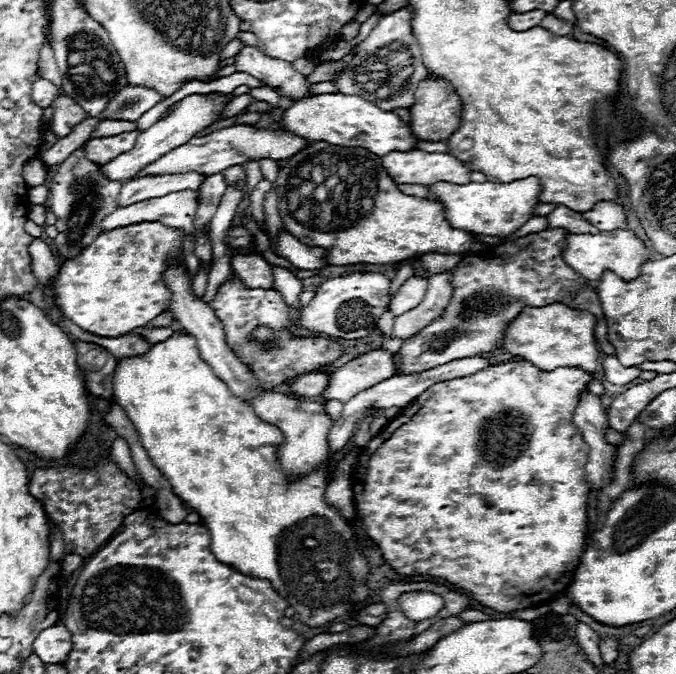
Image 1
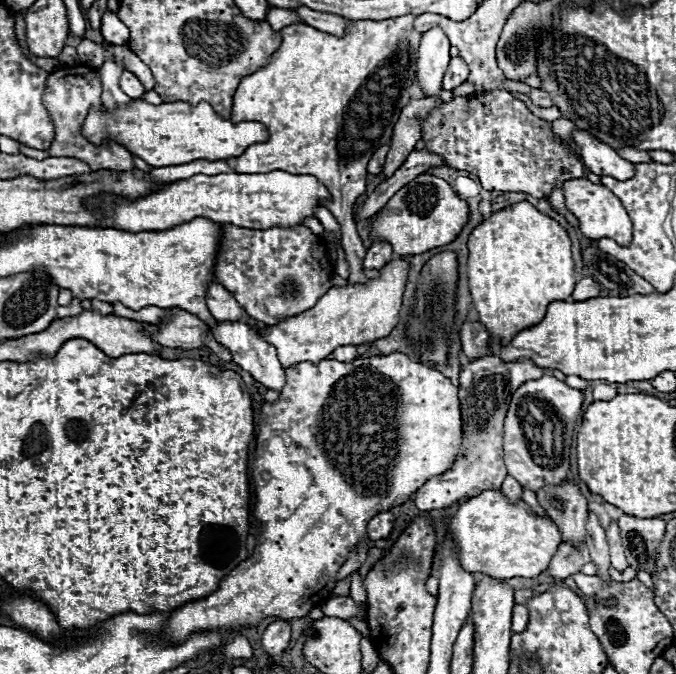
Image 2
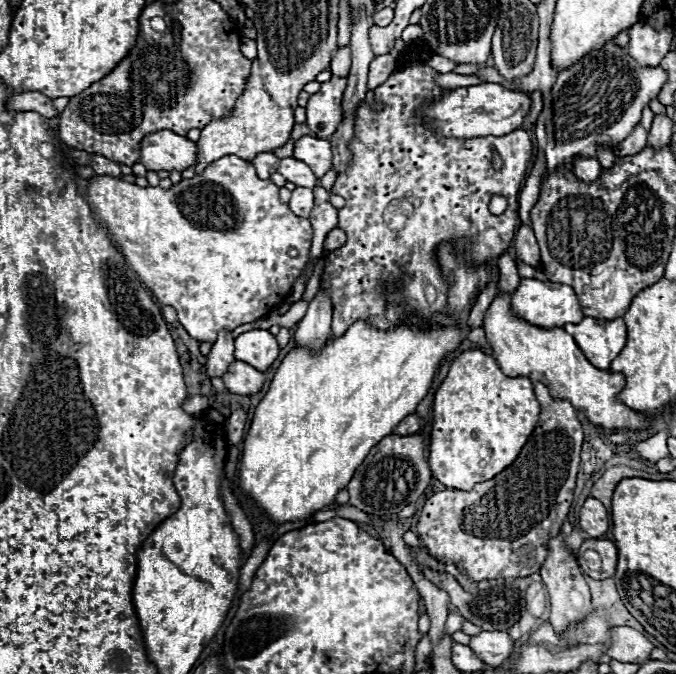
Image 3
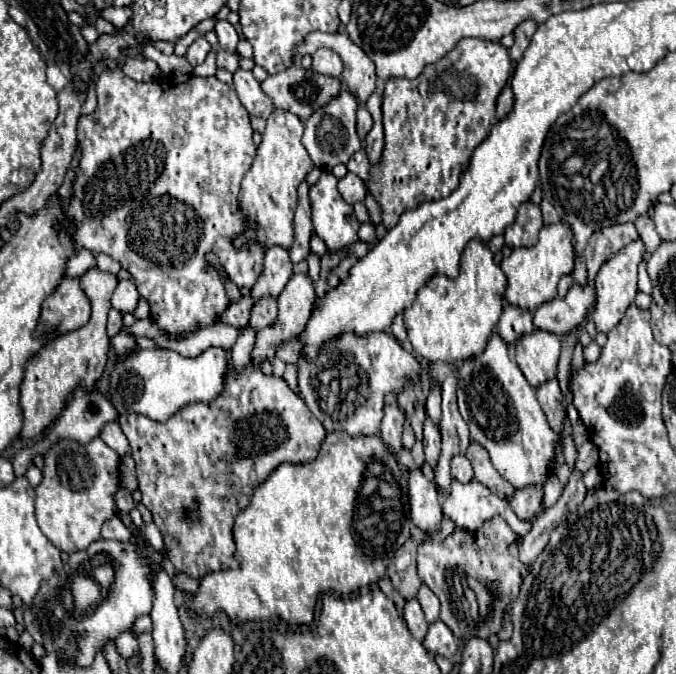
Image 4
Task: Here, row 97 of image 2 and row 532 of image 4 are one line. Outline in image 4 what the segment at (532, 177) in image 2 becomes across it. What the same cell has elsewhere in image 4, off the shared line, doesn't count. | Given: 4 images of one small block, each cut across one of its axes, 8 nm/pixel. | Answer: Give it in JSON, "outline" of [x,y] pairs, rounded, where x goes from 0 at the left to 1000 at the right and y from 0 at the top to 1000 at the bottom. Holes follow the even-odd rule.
{"outline":[[[728,769],[704,789],[678,785],[651,807],[624,804],[618,810],[618,855],[651,887],[651,920],[663,926],[680,953],[695,944],[722,947],[728,938],[740,935],[743,905],[763,890],[772,852],[778,849],[778,840],[766,834],[766,804],[769,795],[760,792],[746,772]],[[692,858],[707,861],[728,881],[725,911],[719,917],[707,920],[695,914],[695,893],[689,887]]]}

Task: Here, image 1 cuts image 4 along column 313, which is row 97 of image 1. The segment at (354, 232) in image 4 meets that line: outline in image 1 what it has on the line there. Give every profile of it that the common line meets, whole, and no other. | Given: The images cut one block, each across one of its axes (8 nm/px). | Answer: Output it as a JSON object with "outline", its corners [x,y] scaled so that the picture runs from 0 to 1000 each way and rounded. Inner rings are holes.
{"outline":[[[284,139],[269,145],[266,151],[260,151],[260,160],[254,163],[254,169],[243,178],[234,178],[231,184],[225,184],[219,193],[207,196],[201,214],[195,223],[183,226],[180,231],[157,240],[148,246],[148,255],[154,255],[157,267],[166,270],[183,270],[183,267],[195,267],[201,261],[201,255],[207,255],[207,249],[216,249],[225,237],[234,237],[237,231],[243,231],[246,226],[251,226],[254,220],[263,220],[266,214],[275,214],[281,205],[290,202],[290,196],[296,196],[299,190],[311,187],[314,181],[325,178],[325,163],[334,157],[334,148],[328,142],[317,142],[317,139]]]}

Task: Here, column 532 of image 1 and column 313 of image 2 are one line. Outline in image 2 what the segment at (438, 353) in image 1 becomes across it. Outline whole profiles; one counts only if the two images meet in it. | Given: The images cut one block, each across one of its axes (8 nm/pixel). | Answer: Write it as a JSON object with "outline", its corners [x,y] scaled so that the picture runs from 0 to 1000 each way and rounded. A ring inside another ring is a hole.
{"outline":[[[331,332],[325,341],[328,353],[317,392],[320,418],[343,433],[373,472],[402,484],[426,469],[453,463],[488,430],[491,395],[479,356],[453,335],[376,341]]]}

